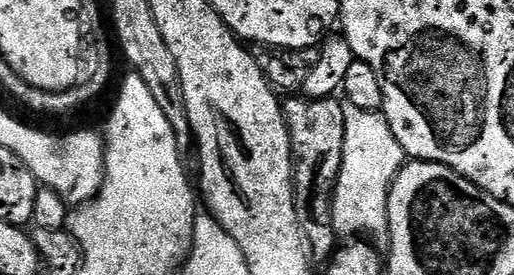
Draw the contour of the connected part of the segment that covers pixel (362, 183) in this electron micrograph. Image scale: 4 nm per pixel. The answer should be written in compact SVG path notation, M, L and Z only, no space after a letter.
M347 102L342 103L342 108L344 157L338 184L334 190L330 222L334 224L334 230L339 236L365 237L371 244L386 249L390 245L390 187L394 184L394 178L401 173L408 156L402 150L400 141L396 141L385 115L377 111L356 109L356 105Z

